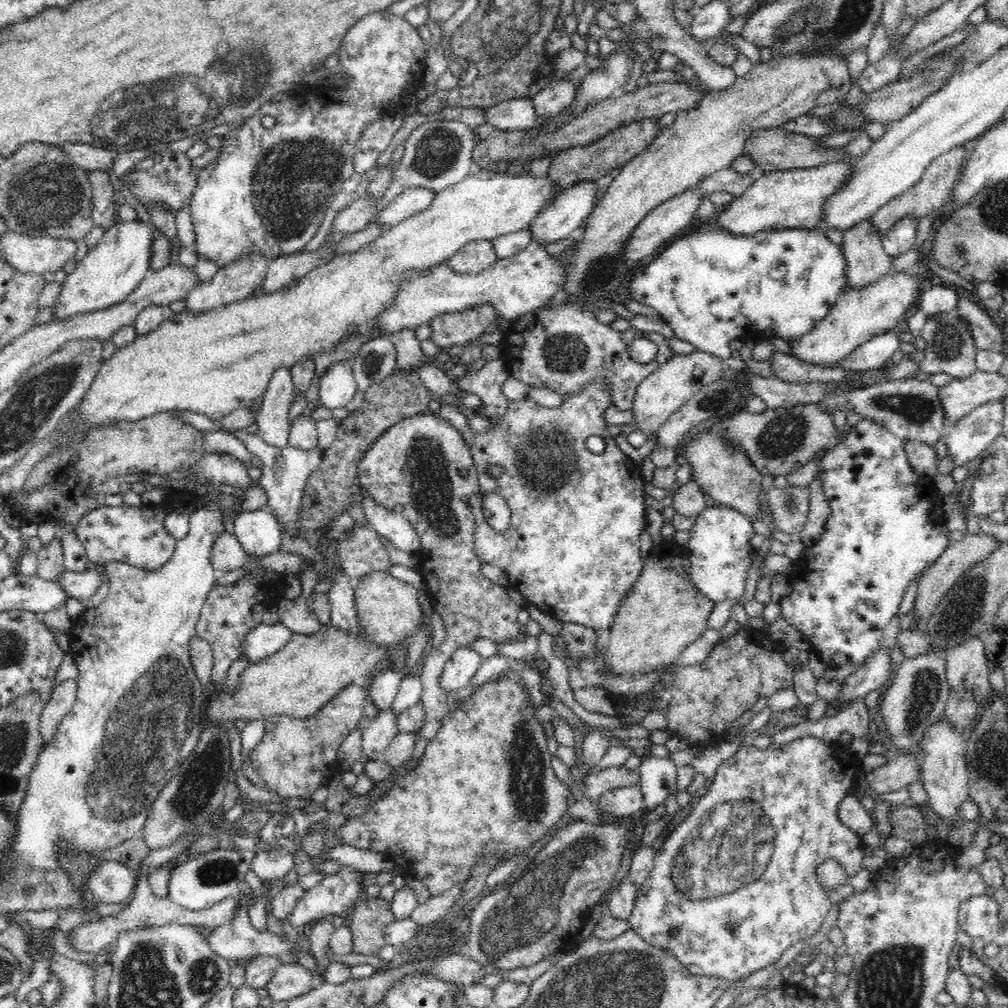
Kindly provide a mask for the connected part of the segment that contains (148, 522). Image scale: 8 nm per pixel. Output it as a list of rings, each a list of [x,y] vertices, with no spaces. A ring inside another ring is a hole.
[[[170,491],[162,504],[140,504],[140,507],[107,506],[86,512],[75,526],[80,543],[84,545],[89,562],[106,565],[111,561],[128,564],[146,571],[156,571],[164,567],[175,552],[177,539],[164,529],[164,519],[172,510],[178,510],[179,502],[195,502],[199,498],[196,491]]]

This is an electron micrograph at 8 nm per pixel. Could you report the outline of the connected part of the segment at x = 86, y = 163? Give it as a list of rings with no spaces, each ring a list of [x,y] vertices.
[[[66,142],[58,145],[68,157],[80,168],[90,170],[111,171],[116,162],[116,152],[100,145],[84,144],[83,142]]]

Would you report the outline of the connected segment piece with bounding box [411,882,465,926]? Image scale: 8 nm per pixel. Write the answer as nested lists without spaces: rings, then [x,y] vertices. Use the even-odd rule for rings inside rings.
[[[456,882],[444,894],[431,896],[424,904],[419,904],[416,910],[412,912],[411,920],[420,926],[436,923],[454,908],[454,904],[458,902],[458,898],[462,896],[464,885],[465,882]]]

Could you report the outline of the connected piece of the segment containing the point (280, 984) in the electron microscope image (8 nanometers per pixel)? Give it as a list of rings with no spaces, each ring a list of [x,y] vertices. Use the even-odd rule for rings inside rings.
[[[298,963],[280,964],[267,990],[273,1002],[283,1003],[310,992],[319,983],[317,976]]]

